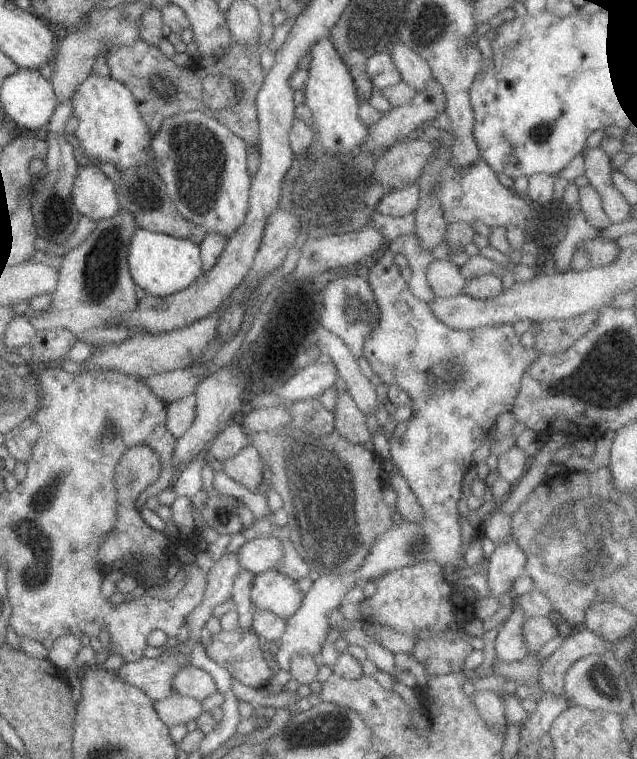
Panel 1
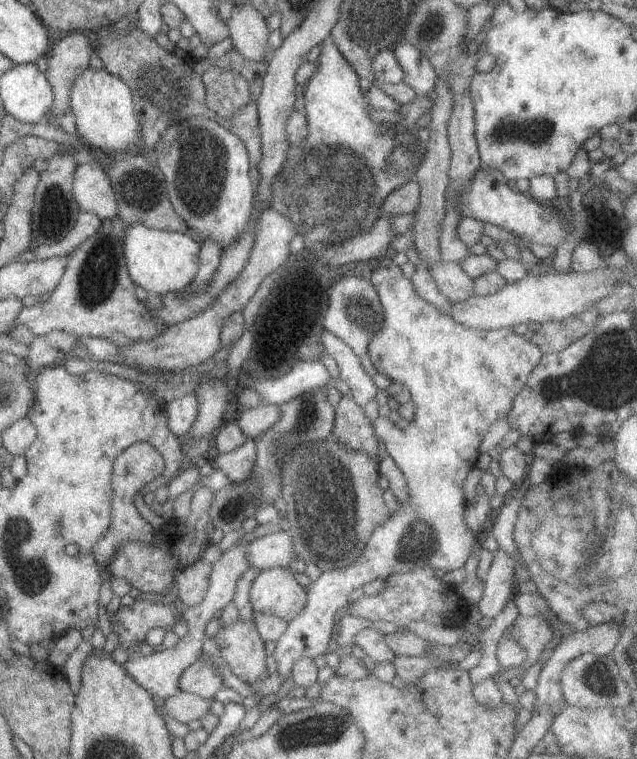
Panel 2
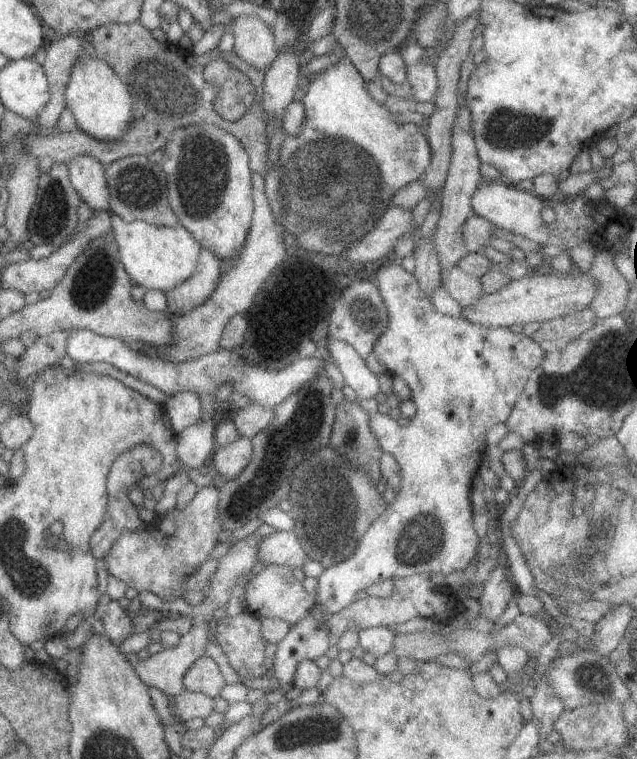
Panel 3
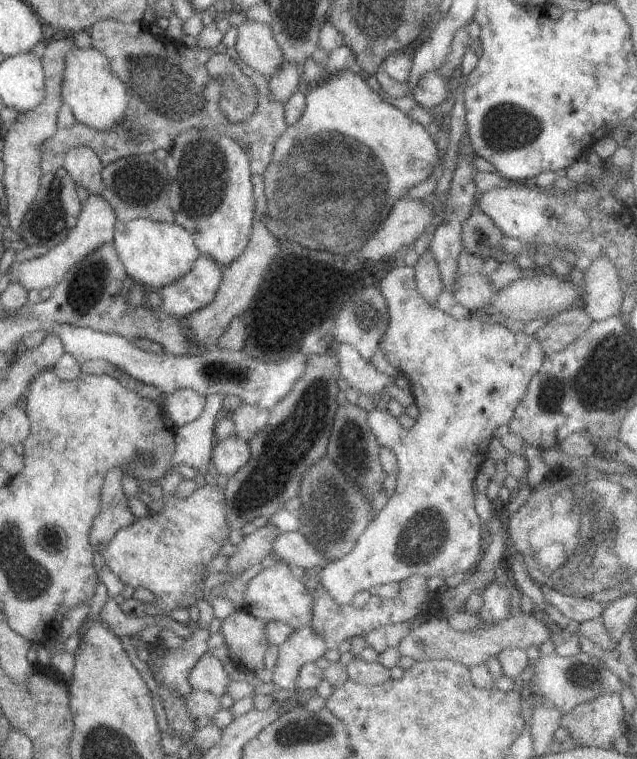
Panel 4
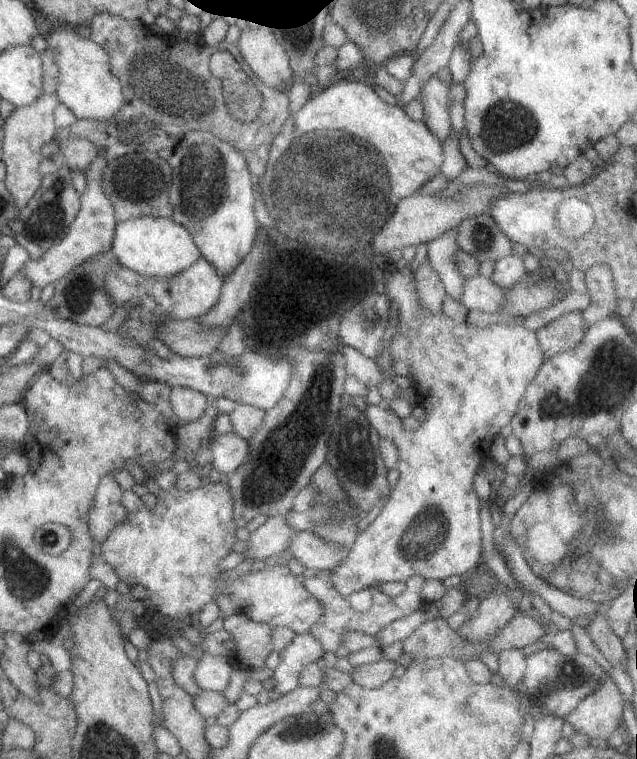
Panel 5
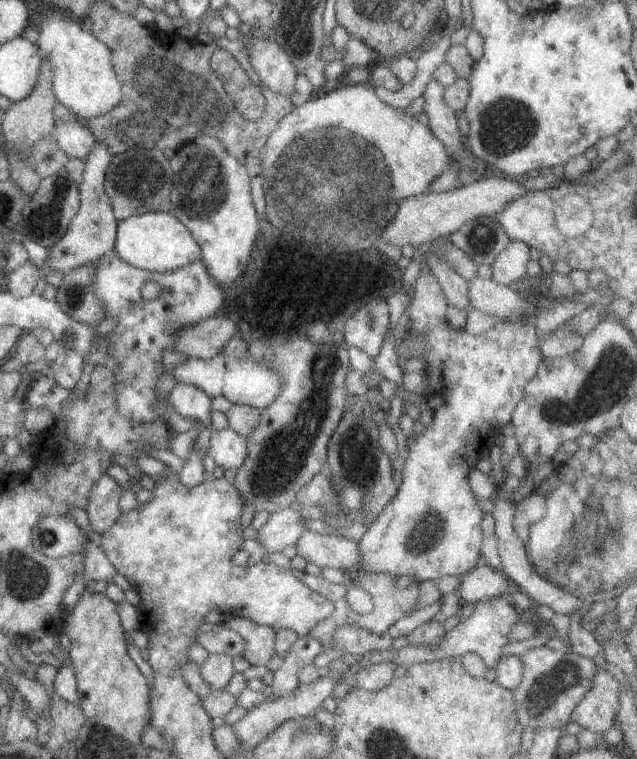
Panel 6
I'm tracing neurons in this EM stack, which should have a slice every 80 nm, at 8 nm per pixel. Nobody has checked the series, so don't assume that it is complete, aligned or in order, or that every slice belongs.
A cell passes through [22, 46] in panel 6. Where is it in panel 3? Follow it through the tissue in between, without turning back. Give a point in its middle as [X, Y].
[21, 86]

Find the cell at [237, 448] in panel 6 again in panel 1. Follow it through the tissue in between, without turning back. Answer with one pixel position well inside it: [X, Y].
[246, 469]

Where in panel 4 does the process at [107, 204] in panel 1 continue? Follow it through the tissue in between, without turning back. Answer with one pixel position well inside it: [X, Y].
[83, 167]

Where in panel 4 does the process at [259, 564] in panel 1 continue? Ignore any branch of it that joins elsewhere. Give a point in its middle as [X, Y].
[291, 548]

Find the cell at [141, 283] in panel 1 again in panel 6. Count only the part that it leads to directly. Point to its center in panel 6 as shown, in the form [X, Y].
[154, 241]

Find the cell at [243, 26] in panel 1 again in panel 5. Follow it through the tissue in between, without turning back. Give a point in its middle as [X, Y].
[268, 60]

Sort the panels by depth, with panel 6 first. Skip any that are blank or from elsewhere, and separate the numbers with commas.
6, 5, 4, 3, 2, 1

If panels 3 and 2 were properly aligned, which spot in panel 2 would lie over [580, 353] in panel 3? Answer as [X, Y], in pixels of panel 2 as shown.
[580, 353]

